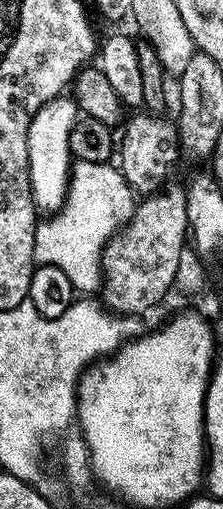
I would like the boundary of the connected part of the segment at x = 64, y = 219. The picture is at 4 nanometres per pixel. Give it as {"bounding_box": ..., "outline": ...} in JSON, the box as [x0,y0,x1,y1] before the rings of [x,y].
{"bounding_box":[33,161,137,293],"outline":[[[75,161],[71,165],[71,180],[67,186],[67,196],[58,211],[38,224],[35,228],[33,253],[36,264],[53,265],[69,277],[71,286],[79,293],[95,293],[103,285],[103,247],[114,237],[120,227],[131,219],[137,206],[136,192],[125,181],[123,172],[114,162]]]}

